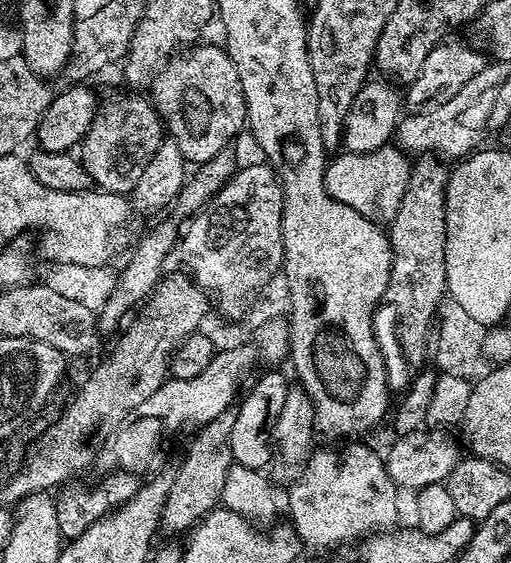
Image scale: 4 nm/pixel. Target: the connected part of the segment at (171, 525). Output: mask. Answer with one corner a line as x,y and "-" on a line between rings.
226,409
217,419
208,425
198,426
195,438
191,441
191,450
183,457
179,470
171,477
169,495
165,499
162,532
184,533
199,524
207,514
213,512
222,502
222,488
233,464
231,460
231,436
235,422
235,409

